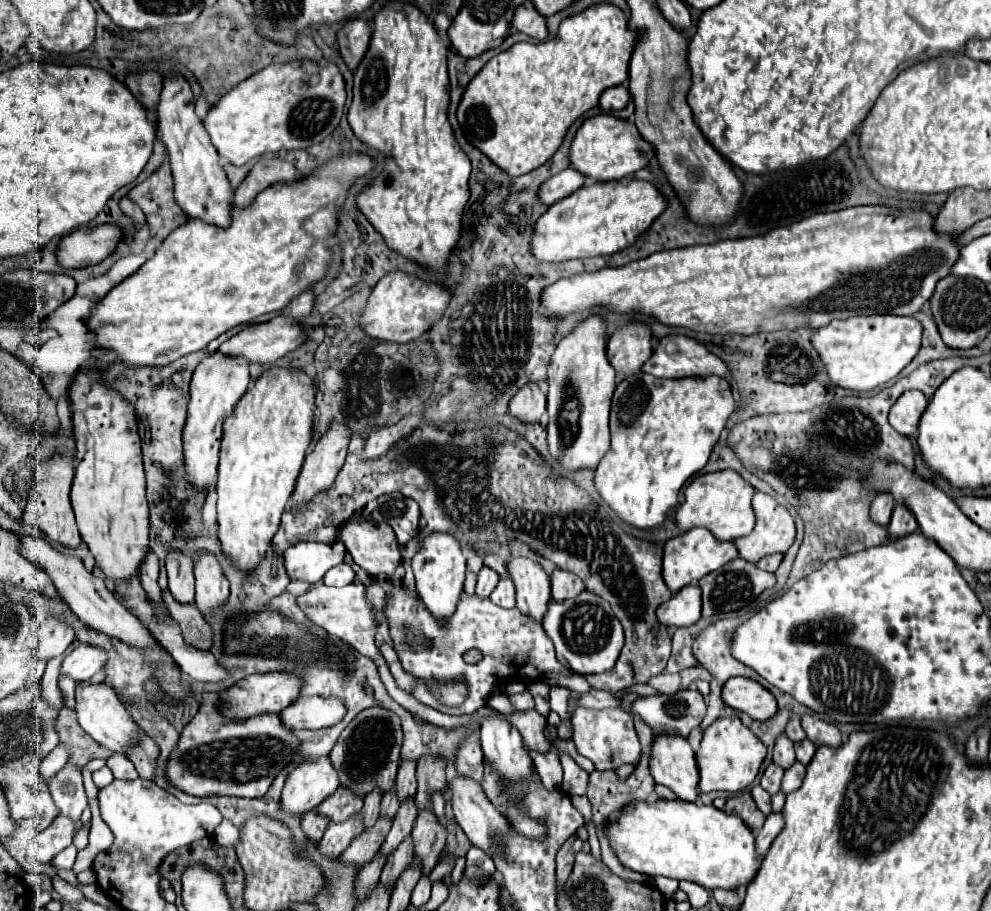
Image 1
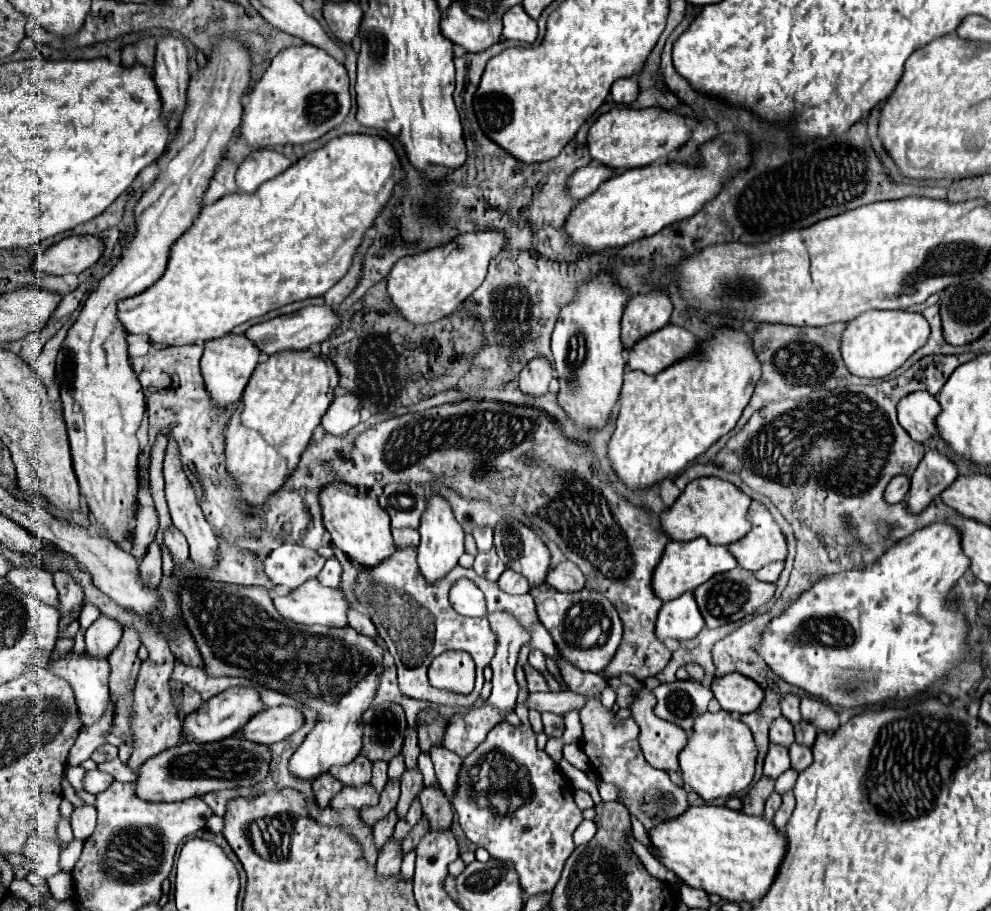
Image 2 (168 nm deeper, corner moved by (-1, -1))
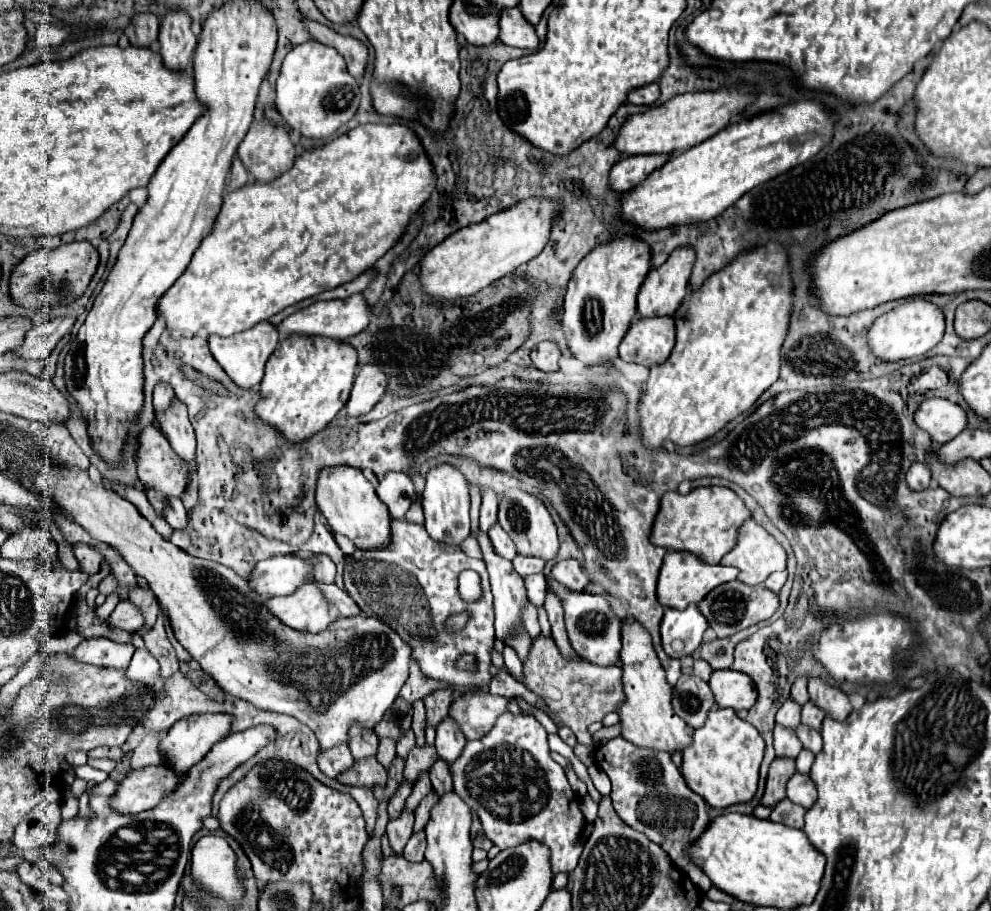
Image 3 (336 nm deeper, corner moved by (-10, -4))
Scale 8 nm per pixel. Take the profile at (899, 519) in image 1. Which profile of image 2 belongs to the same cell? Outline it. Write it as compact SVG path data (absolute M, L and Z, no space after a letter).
M926 450L922 464L910 478L910 490L904 500L906 510L914 516L922 514L956 478L956 466L944 454L938 450Z

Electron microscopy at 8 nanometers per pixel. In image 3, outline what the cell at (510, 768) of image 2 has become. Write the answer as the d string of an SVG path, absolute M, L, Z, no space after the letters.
M513 713L499 715L493 729L487 735L465 743L461 755L455 759L455 763L451 763L451 775L455 793L461 795L463 801L477 811L483 823L485 837L491 839L493 845L497 845L499 849L509 849L521 845L523 841L537 839L551 849L553 873L559 871L569 873L575 867L583 851L581 833L585 829L585 817L579 811L581 799L569 787L563 767L551 759L551 751L547 745L547 731L535 717Z

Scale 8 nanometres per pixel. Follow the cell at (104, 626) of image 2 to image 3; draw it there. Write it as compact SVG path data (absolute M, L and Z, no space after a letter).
M125 599L125 601L119 601L119 605L115 607L115 611L109 617L109 623L115 625L115 627L127 629L131 633L137 627L143 627L145 617L143 617L143 613L129 599Z

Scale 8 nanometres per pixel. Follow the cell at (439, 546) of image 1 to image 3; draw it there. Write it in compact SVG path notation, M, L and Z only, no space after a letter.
M441 463L433 467L427 475L427 485L423 489L423 511L425 511L425 527L427 533L435 541L443 541L447 545L461 545L469 535L469 485L463 473L449 465Z

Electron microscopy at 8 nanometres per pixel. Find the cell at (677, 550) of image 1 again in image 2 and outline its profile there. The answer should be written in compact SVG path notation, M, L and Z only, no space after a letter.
M696 538L690 542L668 542L666 550L662 554L662 560L658 568L654 570L654 592L658 592L658 598L664 602L674 600L682 596L684 592L692 592L696 586L704 584L710 576L718 572L728 572L736 568L736 558L728 552L726 546L712 546L706 538Z

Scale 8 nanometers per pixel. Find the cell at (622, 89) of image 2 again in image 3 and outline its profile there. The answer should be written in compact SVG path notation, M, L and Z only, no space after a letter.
M657 83L639 87L639 89L631 91L627 97L627 101L633 105L653 105L657 99L659 99L659 85Z

